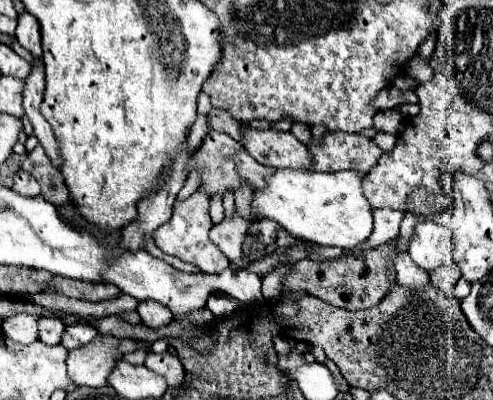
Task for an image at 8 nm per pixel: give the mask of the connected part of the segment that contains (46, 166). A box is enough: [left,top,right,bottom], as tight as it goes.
[23,145,69,207]

